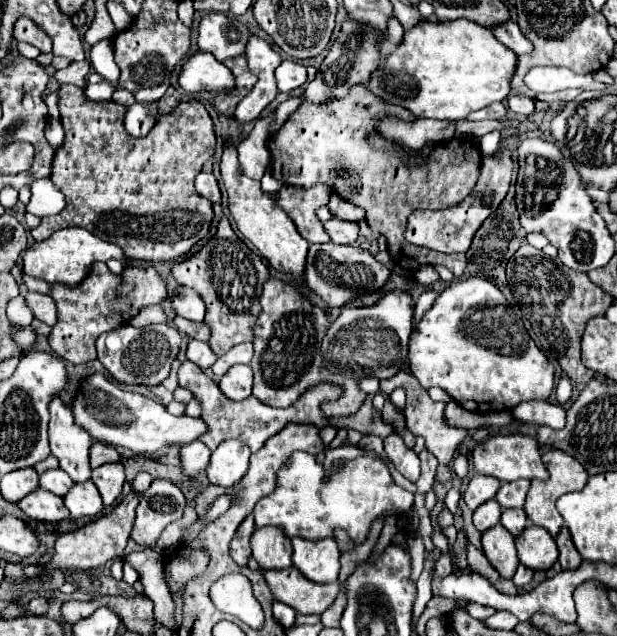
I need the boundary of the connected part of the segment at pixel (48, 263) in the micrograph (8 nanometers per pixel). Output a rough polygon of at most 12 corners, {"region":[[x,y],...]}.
{"region":[[66,227],[28,247],[34,279],[74,287],[94,261],[128,263],[118,245]]}

